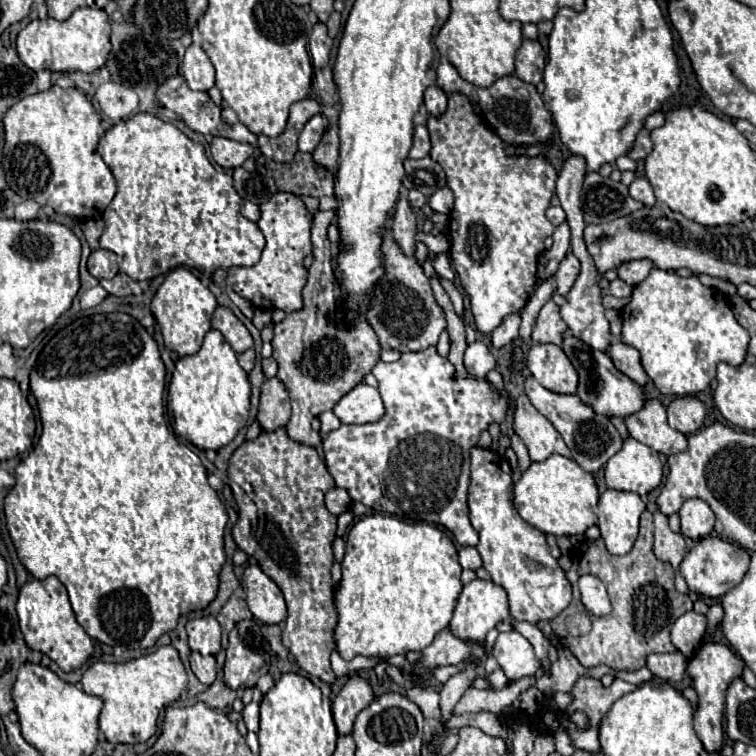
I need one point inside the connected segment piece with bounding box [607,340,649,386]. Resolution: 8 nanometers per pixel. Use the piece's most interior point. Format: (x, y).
(626, 358)

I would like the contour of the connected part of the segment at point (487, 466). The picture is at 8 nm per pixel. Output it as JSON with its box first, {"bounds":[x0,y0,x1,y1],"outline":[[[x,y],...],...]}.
{"bounds":[469,448,571,622],"outline":[[[471,448],[471,484],[469,484],[469,518],[479,534],[477,552],[491,580],[505,588],[511,616],[525,622],[553,620],[571,602],[571,584],[551,556],[547,538],[541,530],[527,524],[513,508],[513,474],[505,456],[491,448]]]}

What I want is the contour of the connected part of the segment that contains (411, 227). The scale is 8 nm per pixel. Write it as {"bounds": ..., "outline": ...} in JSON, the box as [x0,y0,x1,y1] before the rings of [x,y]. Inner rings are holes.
{"bounds":[391,194,417,256],"outline":[[[405,194],[397,202],[397,210],[395,210],[395,218],[393,218],[391,230],[393,230],[393,238],[399,244],[401,252],[405,256],[413,256],[415,254],[415,246],[417,246],[417,240],[415,240],[417,220],[415,220],[415,216],[411,212],[411,206],[409,206]]]}

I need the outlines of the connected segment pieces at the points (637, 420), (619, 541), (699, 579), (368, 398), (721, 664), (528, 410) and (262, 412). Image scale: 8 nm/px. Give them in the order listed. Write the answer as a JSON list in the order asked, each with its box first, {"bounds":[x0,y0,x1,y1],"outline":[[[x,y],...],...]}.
[{"bounds":[625,400,687,456],"outline":[[[647,400],[647,408],[631,416],[631,420],[625,420],[625,424],[635,440],[647,444],[655,452],[671,456],[687,450],[687,436],[669,428],[665,408],[659,400]]]},{"bounds":[597,490,645,554],"outline":[[[605,490],[597,506],[597,526],[611,554],[627,554],[639,532],[639,516],[645,510],[639,494]]]},{"bounds":[681,536,749,598],"outline":[[[707,536],[695,544],[695,548],[683,558],[681,562],[681,576],[685,578],[691,592],[699,594],[701,598],[719,598],[731,588],[735,588],[749,570],[749,552],[733,542],[727,542],[719,536]]]},{"bounds":[333,382,385,424],"outline":[[[363,382],[355,386],[349,394],[345,394],[335,404],[333,412],[343,424],[369,424],[383,418],[385,406],[379,396],[379,390]]]},{"bounds":[687,640,745,752],"outline":[[[713,640],[703,642],[703,646],[689,660],[687,674],[693,678],[693,686],[699,694],[699,708],[695,712],[695,730],[707,752],[719,752],[725,742],[725,736],[723,736],[725,694],[727,694],[727,686],[731,684],[731,680],[741,676],[743,666],[745,666],[745,662],[731,648],[727,648],[725,644],[717,644]]]},{"bounds":[513,394,571,462],"outline":[[[525,394],[517,398],[513,430],[525,442],[533,462],[543,462],[551,454],[561,454],[571,458],[571,450],[563,442],[561,434],[543,414],[537,412],[537,408],[527,400]]]},{"bounds":[257,378,291,432],"outline":[[[279,378],[265,380],[261,390],[261,402],[259,402],[259,414],[257,422],[263,432],[275,432],[277,428],[285,426],[291,416],[289,396],[285,386]]]}]

